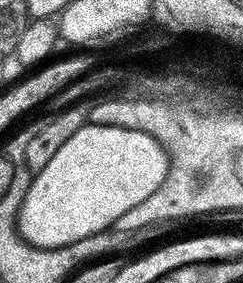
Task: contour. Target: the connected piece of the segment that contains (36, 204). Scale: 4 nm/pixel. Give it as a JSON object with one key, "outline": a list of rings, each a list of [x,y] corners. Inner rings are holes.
{"outline":[[[85,124],[46,168],[35,171],[19,212],[20,237],[38,248],[58,248],[115,227],[124,212],[159,188],[168,163],[168,151],[144,131]]]}

